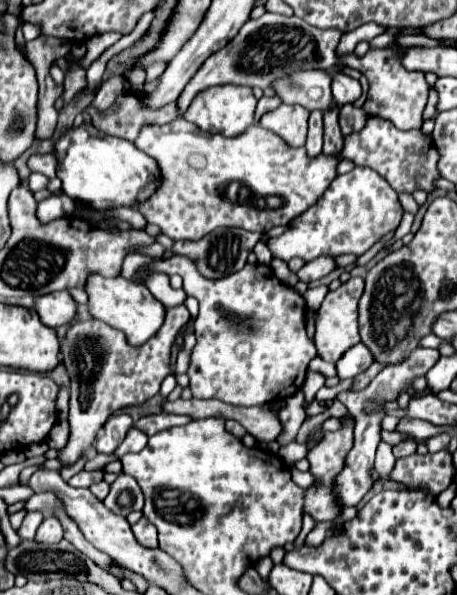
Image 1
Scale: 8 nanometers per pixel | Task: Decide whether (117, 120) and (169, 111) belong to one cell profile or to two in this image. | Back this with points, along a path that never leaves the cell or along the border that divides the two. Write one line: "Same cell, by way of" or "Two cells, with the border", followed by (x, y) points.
Same cell, by way of (143, 113)

